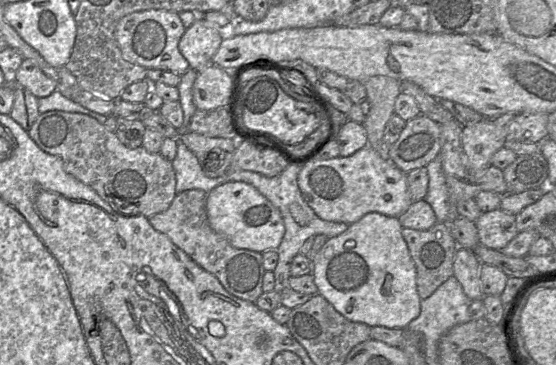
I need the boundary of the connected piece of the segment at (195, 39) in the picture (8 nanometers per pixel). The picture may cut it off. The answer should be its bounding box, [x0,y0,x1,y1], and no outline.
[178,18,227,71]

